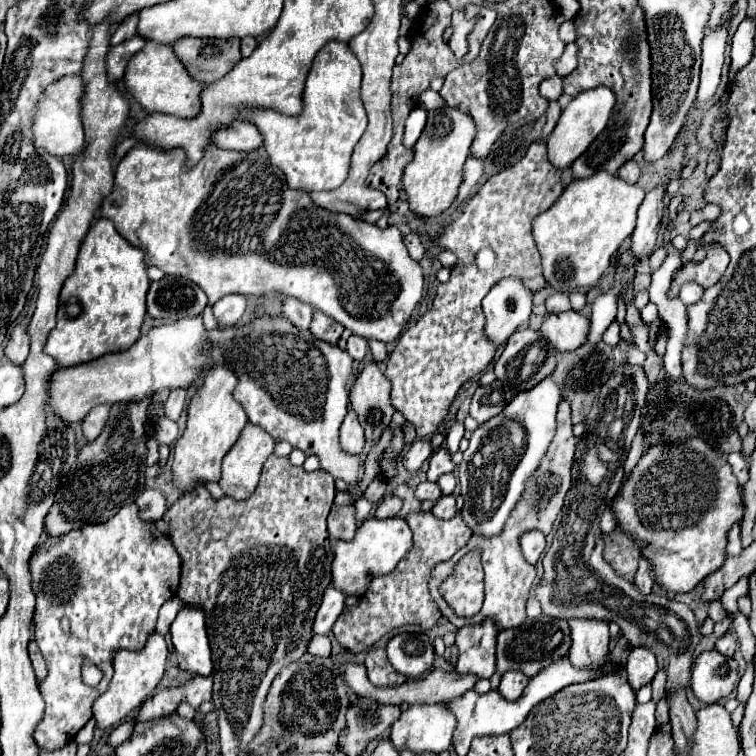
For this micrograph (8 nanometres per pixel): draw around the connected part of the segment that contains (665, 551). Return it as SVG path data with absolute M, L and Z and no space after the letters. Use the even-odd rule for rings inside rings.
M688 437L678 441L662 441L646 449L632 473L624 479L612 503L612 511L618 527L634 539L640 553L650 561L654 581L664 591L688 593L710 573L722 567L726 559L726 535L732 523L742 519L744 503L740 497L740 485L728 461L702 439Z

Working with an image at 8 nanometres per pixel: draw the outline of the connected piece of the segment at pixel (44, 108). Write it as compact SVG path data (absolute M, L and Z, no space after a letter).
M66 75L56 83L50 83L36 103L32 133L34 145L46 149L54 157L76 155L84 147L84 129L80 121L80 101L82 101L82 79L80 75Z

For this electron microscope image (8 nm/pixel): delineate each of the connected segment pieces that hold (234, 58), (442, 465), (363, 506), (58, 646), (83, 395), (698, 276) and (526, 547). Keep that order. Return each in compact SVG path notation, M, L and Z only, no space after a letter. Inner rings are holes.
M178 39L174 53L188 75L204 85L222 79L242 59L234 39Z
M438 449L432 457L430 457L430 467L428 467L428 481L438 481L438 477L442 473L452 473L456 469L456 465L450 459L450 453L446 449Z
M358 499L356 501L356 523L362 523L368 515L370 515L370 511L372 511L372 503L370 501L366 501L366 499Z
M130 503L106 523L86 525L62 537L48 537L34 553L34 559L30 561L36 595L34 637L48 663L48 675L38 683L46 703L44 717L34 731L34 739L42 749L54 751L64 747L92 719L92 703L112 679L114 655L120 649L142 651L156 627L160 607L176 595L180 585L180 555L170 543L158 545L160 537L162 535L156 525L142 521L138 517L136 503ZM84 661L94 663L104 673L98 687L86 687L82 683L80 667Z
M260 315L240 327L214 327L206 329L202 317L184 317L174 323L166 323L160 327L152 327L144 333L130 349L120 353L110 353L100 359L94 359L84 365L76 365L70 369L54 369L48 383L48 405L50 411L72 425L86 417L90 407L102 403L124 403L124 401L142 401L152 397L158 389L188 389L200 375L208 369L224 363L238 377L238 387L234 389L236 401L240 401L250 415L250 423L264 427L276 441L288 441L294 449L304 451L306 455L316 455L320 459L320 467L328 471L334 479L344 479L348 485L358 483L358 471L362 465L360 455L346 455L338 443L338 427L342 425L348 413L348 391L346 385L352 377L354 359L338 345L326 343L322 339L314 339L310 331L300 331L282 315Z
M716 245L714 249L710 249L706 253L702 263L698 263L698 265L688 263L688 265L682 267L676 281L670 287L670 295L678 297L678 291L680 291L684 281L694 281L694 283L698 283L702 287L712 287L722 277L726 267L728 267L728 253L720 245Z
M528 531L528 535L520 541L522 545L522 553L524 553L524 559L532 565L536 565L538 557L542 555L544 547L546 547L546 537L540 533L540 531Z

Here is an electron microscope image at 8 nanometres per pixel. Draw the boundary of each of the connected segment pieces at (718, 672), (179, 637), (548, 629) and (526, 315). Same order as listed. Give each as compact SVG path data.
M716 649L700 653L692 663L690 687L702 703L724 701L738 681L738 663Z
M182 607L172 623L172 643L176 649L176 661L182 671L194 675L212 673L212 657L206 635L204 611L194 607Z
M540 615L536 619L526 619L518 627L510 627L510 629L500 631L498 653L496 653L496 673L504 675L506 671L518 671L520 669L520 671L532 675L534 667L536 667L536 675L538 675L550 663L566 657L570 651L570 645L572 645L572 637L570 637L568 621L550 619L548 615Z
M502 279L482 301L486 315L486 337L494 345L504 345L508 337L530 319L532 295L518 279Z

